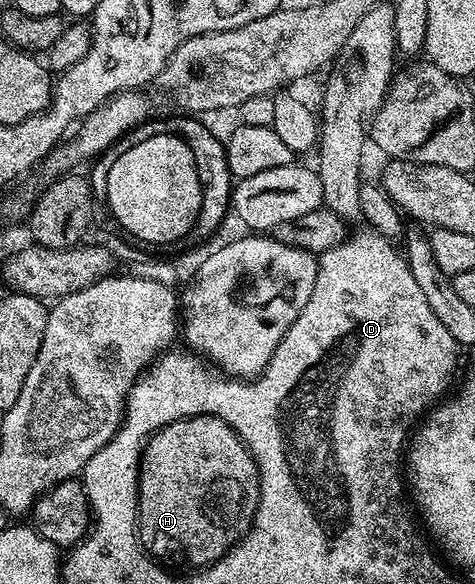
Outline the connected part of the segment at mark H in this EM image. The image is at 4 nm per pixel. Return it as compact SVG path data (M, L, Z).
M186 417L177 419L174 423L162 427L157 433L152 434L144 444L144 453L140 457L138 495L140 496L138 532L144 552L164 563L173 561L176 565L192 563L194 567L203 567L205 565L212 565L222 555L229 553L248 534L248 529L252 525L252 520L258 507L258 499L260 498L260 472L256 466L256 461L252 458L251 451L244 445L244 440L222 419L217 417Z

